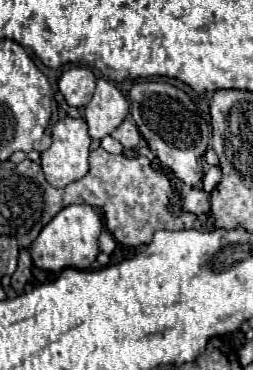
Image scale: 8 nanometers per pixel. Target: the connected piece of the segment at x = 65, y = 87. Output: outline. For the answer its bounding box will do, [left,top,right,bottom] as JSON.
[59,66,95,108]

